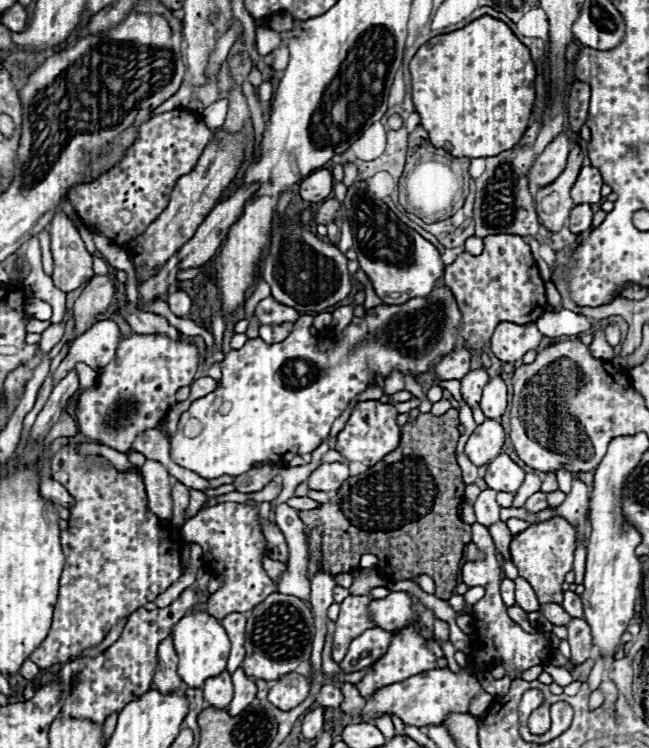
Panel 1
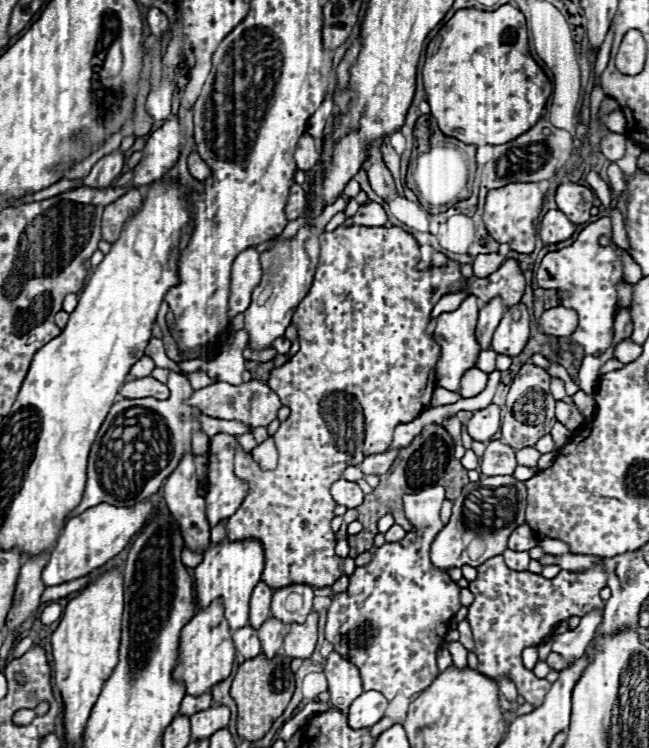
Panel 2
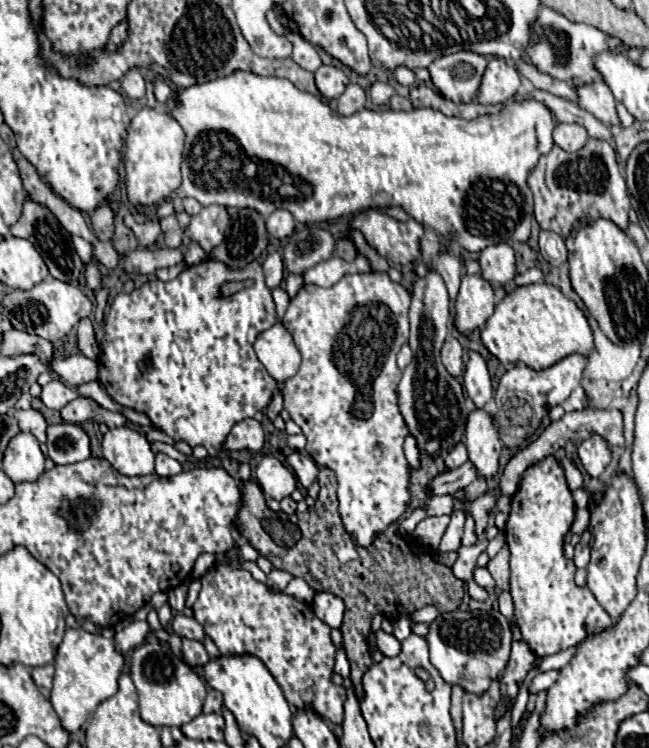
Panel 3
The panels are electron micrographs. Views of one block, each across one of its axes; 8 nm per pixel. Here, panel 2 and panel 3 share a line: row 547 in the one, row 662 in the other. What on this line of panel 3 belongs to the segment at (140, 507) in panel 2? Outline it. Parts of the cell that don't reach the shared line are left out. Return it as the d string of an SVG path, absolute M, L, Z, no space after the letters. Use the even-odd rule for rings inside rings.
M68 628L62 640L62 652L58 648L56 654L56 674L50 702L68 732L76 732L88 716L96 710L96 706L114 696L118 692L118 676L124 670L124 656L116 650L116 642L112 638L104 638L100 634L86 632L82 628Z

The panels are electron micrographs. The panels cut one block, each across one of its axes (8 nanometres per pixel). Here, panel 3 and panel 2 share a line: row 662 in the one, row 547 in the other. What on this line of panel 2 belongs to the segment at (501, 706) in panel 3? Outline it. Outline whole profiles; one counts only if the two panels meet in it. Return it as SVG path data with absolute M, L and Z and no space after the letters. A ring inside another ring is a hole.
M528 524L518 526L514 530L514 534L510 534L510 538L508 538L508 548L510 550L522 552L522 550L530 550L534 546L536 546L536 534L534 534L534 530Z

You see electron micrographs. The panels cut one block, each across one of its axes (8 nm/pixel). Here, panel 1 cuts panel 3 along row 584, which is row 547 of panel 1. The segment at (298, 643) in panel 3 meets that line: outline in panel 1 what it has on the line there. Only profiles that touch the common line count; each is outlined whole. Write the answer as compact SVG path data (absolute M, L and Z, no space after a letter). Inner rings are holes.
M222 502L202 508L194 518L184 522L182 538L186 542L200 544L204 550L204 570L222 578L220 590L210 594L206 602L208 614L212 614L214 618L222 620L230 612L250 612L278 590L278 586L266 576L266 570L262 568L266 540L258 522L258 512L254 512L252 506Z

